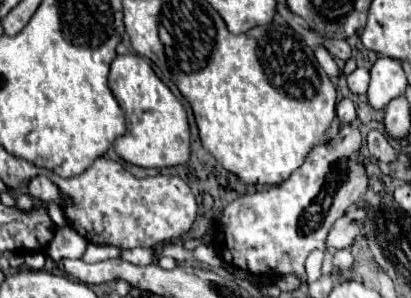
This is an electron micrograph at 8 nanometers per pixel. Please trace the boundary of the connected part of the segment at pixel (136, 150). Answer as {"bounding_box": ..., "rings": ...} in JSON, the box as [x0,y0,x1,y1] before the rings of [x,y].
{"bounding_box":[109,53,191,169],"rings":[[[135,53],[117,55],[111,63],[109,87],[127,119],[127,133],[117,137],[113,143],[117,155],[123,161],[147,169],[163,169],[189,163],[191,135],[187,113],[171,89],[153,73],[145,58]]]}

